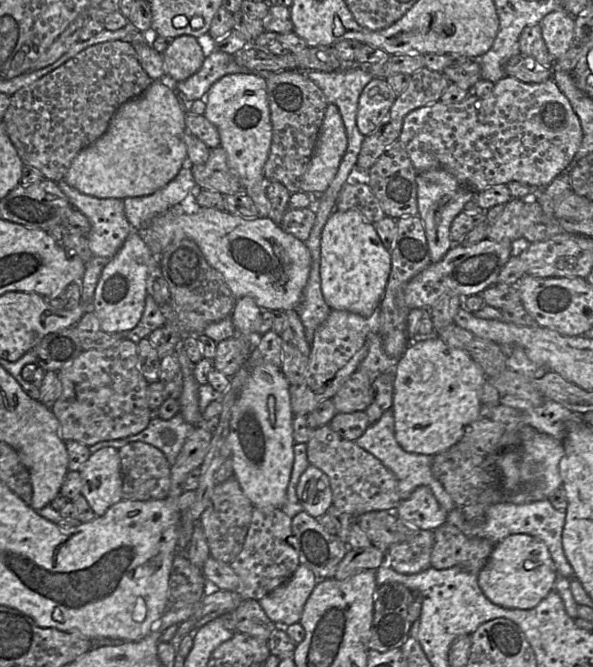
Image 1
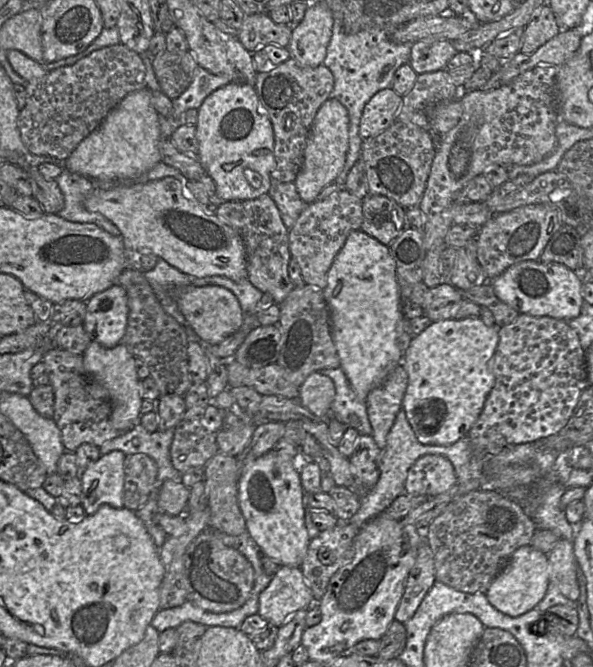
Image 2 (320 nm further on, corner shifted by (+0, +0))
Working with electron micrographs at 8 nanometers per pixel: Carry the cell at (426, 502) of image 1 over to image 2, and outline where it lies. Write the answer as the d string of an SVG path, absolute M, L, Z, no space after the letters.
M426 454L409 469L405 493L432 499L452 490L457 484L457 476L449 459L442 455Z

